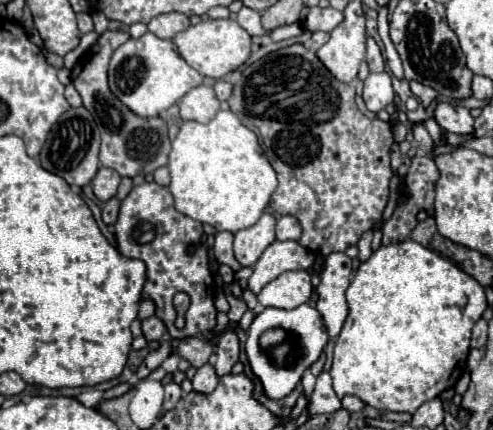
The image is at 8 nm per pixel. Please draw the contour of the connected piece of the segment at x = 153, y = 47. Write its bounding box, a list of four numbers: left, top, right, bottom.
[109,32,203,118]

